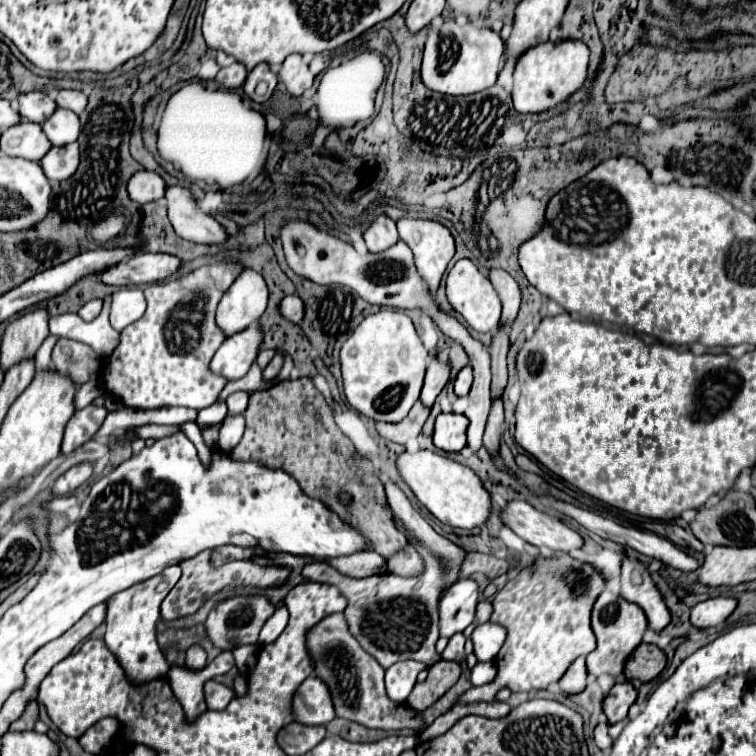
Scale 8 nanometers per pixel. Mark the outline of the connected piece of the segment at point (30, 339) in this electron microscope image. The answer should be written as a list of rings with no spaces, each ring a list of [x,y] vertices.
[[[37,308],[25,312],[7,324],[1,346],[1,368],[17,364],[23,358],[33,358],[41,342],[49,336],[49,312],[47,308]]]

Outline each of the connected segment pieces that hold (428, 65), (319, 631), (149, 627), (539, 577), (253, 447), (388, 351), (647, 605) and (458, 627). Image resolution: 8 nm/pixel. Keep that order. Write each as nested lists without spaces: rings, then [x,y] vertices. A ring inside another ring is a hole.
[[[449,18],[439,28],[429,30],[423,52],[421,78],[427,88],[433,88],[441,94],[465,96],[485,90],[497,80],[503,50],[505,44],[499,32],[493,32],[489,28],[475,28],[471,24],[459,26],[455,20]]]
[[[343,614],[327,616],[323,624],[315,626],[307,636],[307,648],[315,660],[315,676],[319,676],[329,686],[335,712],[339,718],[359,722],[367,728],[381,728],[381,730],[413,728],[417,734],[421,734],[427,728],[419,710],[411,708],[405,702],[393,702],[387,696],[383,684],[385,670],[351,636]]]
[[[169,566],[163,572],[159,572],[157,576],[149,578],[141,584],[133,584],[131,588],[117,592],[115,596],[111,596],[105,602],[107,604],[105,644],[109,646],[109,650],[115,652],[117,660],[123,664],[123,668],[129,674],[133,684],[143,684],[143,682],[149,682],[155,678],[165,678],[169,672],[169,664],[155,638],[155,624],[161,618],[159,606],[161,606],[163,598],[169,594],[169,590],[177,584],[179,576],[181,576],[181,568]]]
[[[567,554],[557,556],[557,558],[545,558],[545,560],[537,558],[533,568],[521,570],[493,598],[491,622],[497,622],[507,628],[507,640],[495,658],[499,674],[493,684],[485,684],[485,686],[465,692],[459,698],[459,702],[465,702],[465,704],[467,702],[493,702],[495,692],[503,686],[511,688],[511,692],[529,692],[529,690],[545,690],[551,684],[559,682],[575,658],[587,656],[595,650],[595,636],[589,624],[589,612],[591,612],[593,600],[597,600],[603,586],[605,582],[601,580],[601,576],[597,576],[597,572],[593,572],[591,564],[571,558]]]
[[[311,378],[283,380],[275,384],[275,388],[253,392],[245,410],[245,420],[245,434],[233,448],[237,460],[261,460],[271,468],[285,468],[285,472],[291,472],[307,496],[325,500],[333,510],[339,508],[339,514],[345,516],[353,528],[361,528],[361,532],[373,540],[375,552],[385,560],[407,544],[405,536],[395,530],[381,482],[371,466],[367,466],[367,460],[353,460],[355,446],[337,428],[331,408],[325,404],[323,394],[313,386]],[[343,492],[351,496],[349,506],[339,502]]]
[[[379,310],[369,314],[341,348],[341,372],[347,402],[375,422],[401,422],[409,414],[411,406],[419,400],[419,394],[423,404],[433,406],[435,398],[449,382],[451,364],[433,356],[427,366],[427,358],[429,352],[425,350],[411,318],[405,312]]]
[[[625,552],[621,562],[621,596],[645,612],[651,630],[659,632],[669,624],[671,614],[645,566],[639,560],[631,560]]]
[[[467,578],[455,582],[439,602],[441,636],[451,638],[453,634],[463,632],[471,622],[475,622],[477,602],[479,602],[479,588],[475,580]]]

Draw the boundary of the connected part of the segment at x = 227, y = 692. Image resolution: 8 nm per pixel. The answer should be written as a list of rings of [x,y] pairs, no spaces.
[[[209,680],[205,684],[205,700],[207,702],[229,702],[233,698],[233,690],[231,688],[225,688],[225,686],[219,686],[217,682]]]

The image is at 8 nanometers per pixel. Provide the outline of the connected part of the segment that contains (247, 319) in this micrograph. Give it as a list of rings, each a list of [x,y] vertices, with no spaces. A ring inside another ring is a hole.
[[[245,268],[223,294],[217,308],[217,326],[227,336],[255,324],[267,308],[267,284],[259,272]]]

